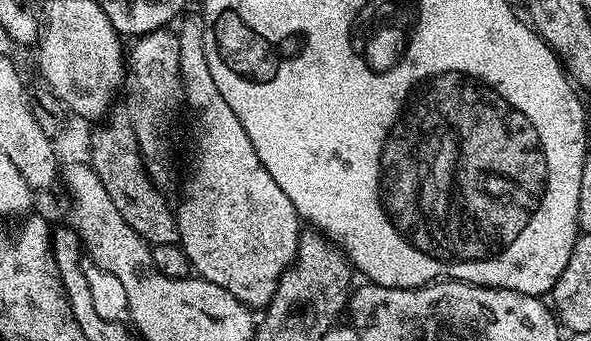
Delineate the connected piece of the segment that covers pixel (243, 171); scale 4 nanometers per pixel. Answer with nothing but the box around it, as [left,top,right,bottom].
[177,20,301,307]

